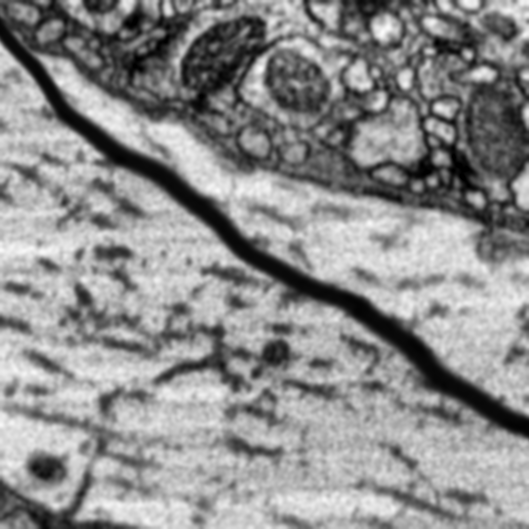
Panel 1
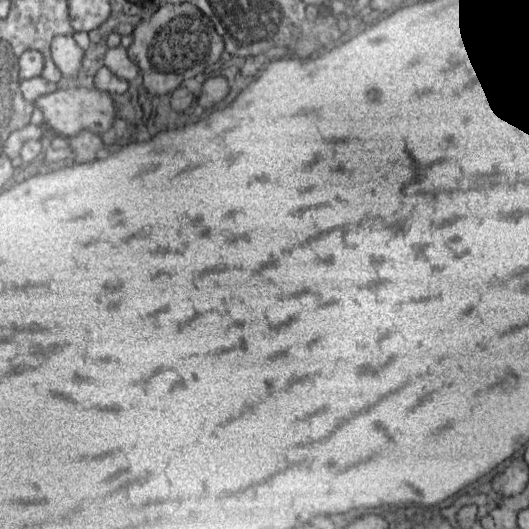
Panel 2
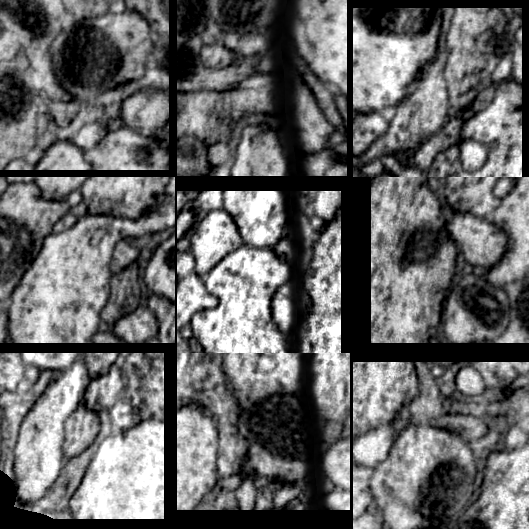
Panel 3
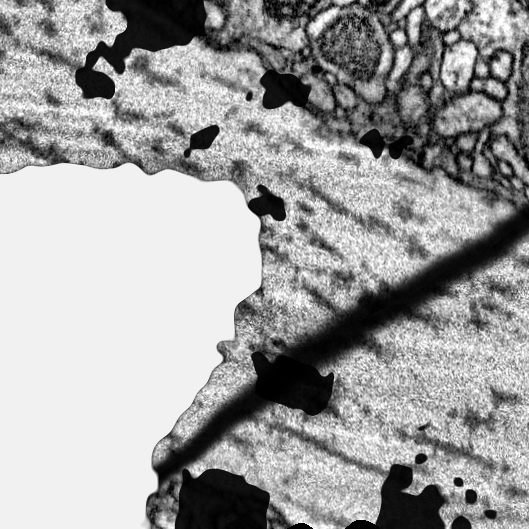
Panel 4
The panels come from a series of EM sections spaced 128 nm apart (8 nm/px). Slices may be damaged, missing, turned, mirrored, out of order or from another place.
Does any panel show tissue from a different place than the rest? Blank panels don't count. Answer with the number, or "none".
3

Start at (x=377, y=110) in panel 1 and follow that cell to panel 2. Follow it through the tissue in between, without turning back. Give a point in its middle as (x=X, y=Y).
(x=116, y=59)

